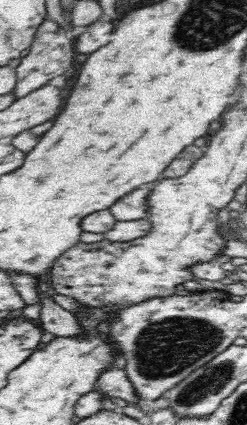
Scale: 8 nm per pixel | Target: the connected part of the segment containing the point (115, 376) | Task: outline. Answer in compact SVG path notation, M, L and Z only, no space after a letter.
M108 366L100 372L100 377L95 385L96 389L106 398L122 398L134 405L138 402L133 385L127 378L125 369Z

